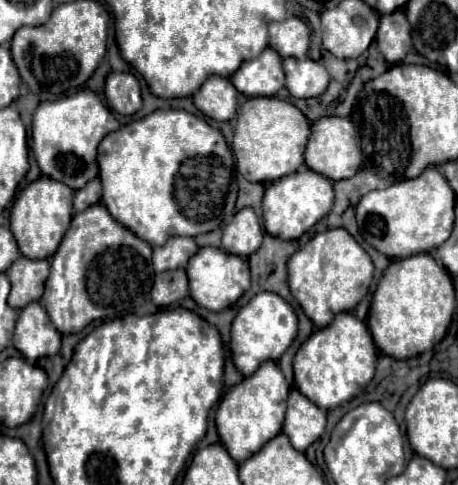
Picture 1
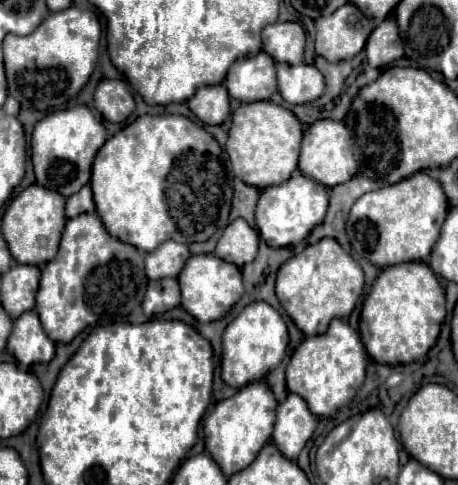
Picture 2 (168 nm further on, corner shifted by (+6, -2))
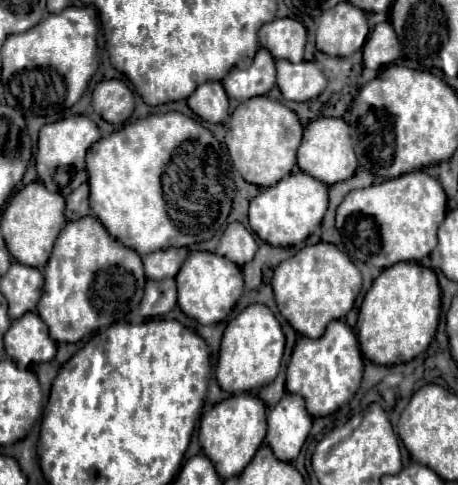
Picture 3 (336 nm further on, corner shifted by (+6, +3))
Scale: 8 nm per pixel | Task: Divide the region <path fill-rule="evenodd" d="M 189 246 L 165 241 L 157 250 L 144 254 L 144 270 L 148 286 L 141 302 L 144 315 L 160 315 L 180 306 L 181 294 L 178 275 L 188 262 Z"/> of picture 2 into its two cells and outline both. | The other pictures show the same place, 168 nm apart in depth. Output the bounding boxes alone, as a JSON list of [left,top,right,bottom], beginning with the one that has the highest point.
[[144,241,189,281],[141,278,181,315]]

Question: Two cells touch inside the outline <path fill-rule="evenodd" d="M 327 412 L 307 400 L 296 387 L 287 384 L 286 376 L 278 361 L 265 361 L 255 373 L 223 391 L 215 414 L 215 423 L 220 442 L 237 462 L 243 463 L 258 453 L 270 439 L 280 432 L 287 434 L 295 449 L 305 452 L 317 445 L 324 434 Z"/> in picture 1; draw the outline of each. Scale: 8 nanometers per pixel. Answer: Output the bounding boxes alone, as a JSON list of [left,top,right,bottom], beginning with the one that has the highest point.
[[215,360,290,464],[282,387,327,452]]

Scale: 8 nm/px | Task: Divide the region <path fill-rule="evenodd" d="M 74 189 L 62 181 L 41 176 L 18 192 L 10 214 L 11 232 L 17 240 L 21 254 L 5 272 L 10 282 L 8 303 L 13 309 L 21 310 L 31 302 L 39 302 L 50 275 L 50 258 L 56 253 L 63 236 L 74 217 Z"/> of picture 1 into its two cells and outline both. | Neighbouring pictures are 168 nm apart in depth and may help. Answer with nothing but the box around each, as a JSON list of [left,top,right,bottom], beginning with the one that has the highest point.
[[10,176,74,259],[5,256,50,310]]

